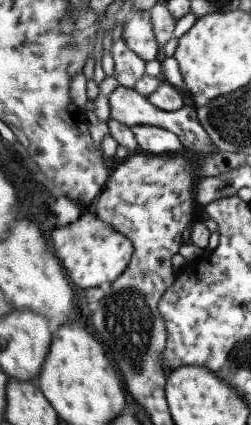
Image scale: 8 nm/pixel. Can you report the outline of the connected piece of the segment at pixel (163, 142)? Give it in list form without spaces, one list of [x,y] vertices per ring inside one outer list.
[[[135,125],[131,127],[131,130],[135,132],[135,138],[139,142],[139,150],[143,151],[143,154],[151,156],[176,154],[179,151],[183,151],[186,146],[175,132],[165,128]]]

